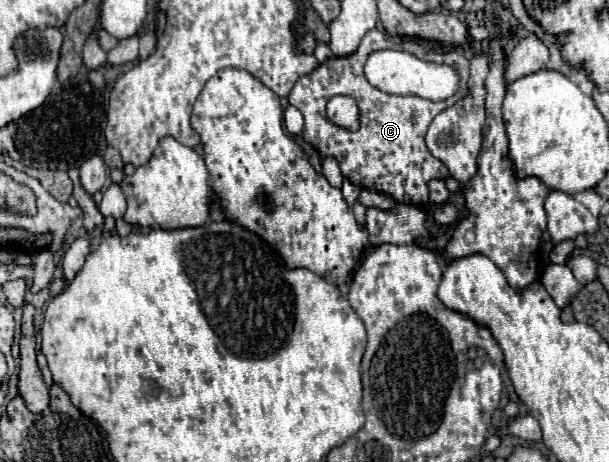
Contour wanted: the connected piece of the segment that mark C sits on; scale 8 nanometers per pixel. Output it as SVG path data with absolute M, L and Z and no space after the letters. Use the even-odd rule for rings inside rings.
M370 30L358 50L350 56L334 56L322 62L310 74L304 74L292 88L288 100L294 108L298 108L304 116L304 130L302 138L320 154L320 158L334 158L346 180L350 180L358 188L372 188L378 192L390 194L400 204L414 204L424 210L430 208L428 200L428 182L432 178L446 180L450 178L448 168L430 154L424 144L424 134L436 114L450 108L454 102L468 96L468 76L470 76L470 62L464 56L460 46L446 46L432 40L422 38L408 38L402 40L400 36L388 36L380 30ZM390 46L422 46L428 48L428 60L456 64L460 72L460 88L454 96L444 102L430 102L418 96L394 96L374 88L364 76L364 62L366 58L382 48ZM332 96L352 96L360 110L360 130L352 132L348 128L336 126L332 120L326 118L326 102Z

